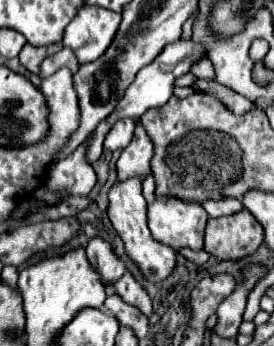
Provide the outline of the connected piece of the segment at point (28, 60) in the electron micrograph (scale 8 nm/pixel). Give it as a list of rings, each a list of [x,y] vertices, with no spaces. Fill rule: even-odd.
[[[61,43],[57,45],[45,45],[45,47],[33,47],[33,45],[25,45],[19,53],[19,61],[31,71],[31,73],[39,73],[39,65],[43,63],[45,57],[53,55],[57,49],[61,47]]]

